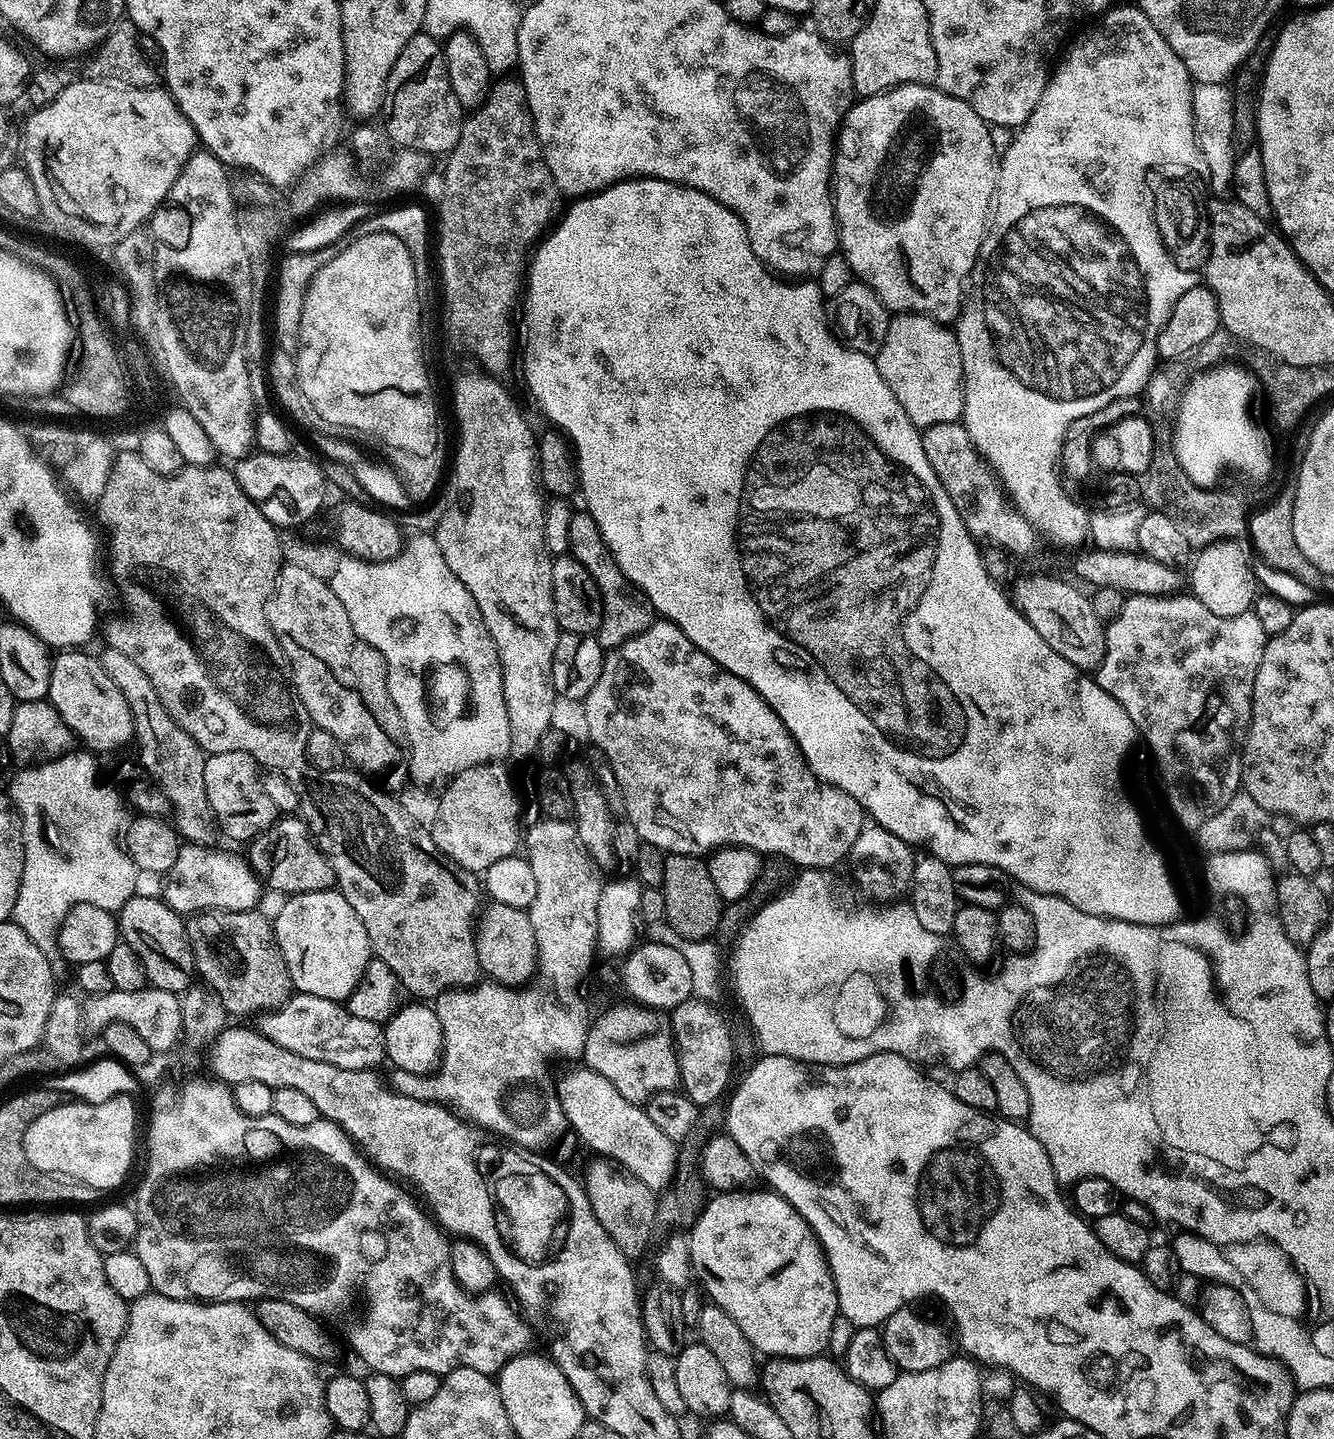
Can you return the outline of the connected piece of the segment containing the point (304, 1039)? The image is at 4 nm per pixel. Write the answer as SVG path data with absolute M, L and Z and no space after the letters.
M305 992L294 994L280 1008L259 1013L258 1031L282 1050L294 1050L302 1058L326 1062L342 1070L376 1070L385 1063L384 1030L381 1025L354 1018L343 1003Z

